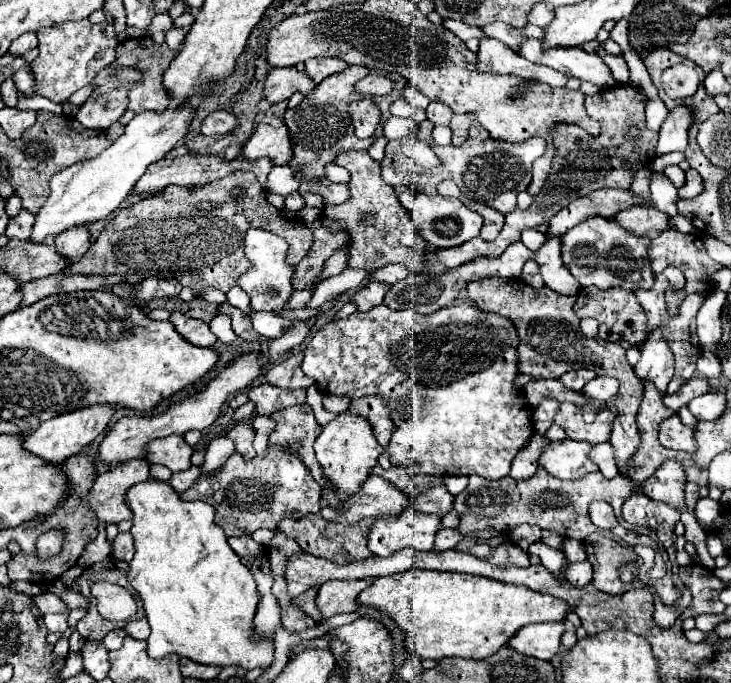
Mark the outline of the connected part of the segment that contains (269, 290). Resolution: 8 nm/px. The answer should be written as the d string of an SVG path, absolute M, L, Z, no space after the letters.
M249 228L245 236L245 256L253 262L253 268L239 278L239 286L249 294L253 310L267 310L277 312L285 306L287 298L291 296L291 274L293 266L285 262L287 242L263 228Z

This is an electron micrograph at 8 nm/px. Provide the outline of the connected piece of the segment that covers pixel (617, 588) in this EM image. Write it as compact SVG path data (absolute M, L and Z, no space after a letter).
M591 534L585 538L587 560L593 564L593 586L605 594L621 596L631 586L619 580L619 566L631 560L633 549L615 544L615 540L603 534Z

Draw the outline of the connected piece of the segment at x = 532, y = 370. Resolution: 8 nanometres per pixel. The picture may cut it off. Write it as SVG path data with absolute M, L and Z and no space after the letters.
M487 278L467 284L469 298L483 312L495 312L509 318L515 324L519 336L519 374L529 374L539 378L541 374L561 378L565 372L573 368L593 368L597 374L615 376L619 380L619 396L617 400L617 418L613 422L611 446L615 450L615 460L621 476L627 476L629 458L635 454L641 442L641 432L637 428L637 412L643 400L643 382L635 376L631 364L625 358L625 350L619 344L603 344L595 338L585 336L579 330L579 318L573 312L575 296L561 296L551 288L543 286L541 290L531 288L521 278L503 280L503 278Z

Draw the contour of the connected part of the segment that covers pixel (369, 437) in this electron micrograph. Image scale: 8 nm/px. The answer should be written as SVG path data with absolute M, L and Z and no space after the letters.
M349 408L339 412L319 434L319 438L315 440L315 452L317 452L317 460L323 466L325 476L329 478L329 482L337 488L337 492L333 490L323 490L323 500L335 508L341 508L343 500L347 500L347 496L355 494L361 486L363 480L367 480L371 468L377 464L377 458L383 454L383 446L375 440L373 428L369 424L367 418L353 414Z

